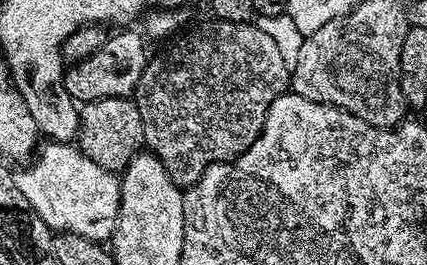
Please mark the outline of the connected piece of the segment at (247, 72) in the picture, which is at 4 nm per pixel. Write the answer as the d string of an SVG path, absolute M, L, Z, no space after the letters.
M210 19L207 25L196 26L191 33L184 34L179 41L172 42L163 53L158 53L155 57L153 54L147 60L144 71L140 75L140 83L134 88L132 99L140 111L142 139L145 148L153 153L156 159L160 159L160 163L164 165L164 171L179 187L194 185L200 179L200 175L204 175L204 171L209 165L215 165L217 161L233 161L241 153L248 151L248 147L252 147L252 143L256 143L256 139L262 133L262 128L266 122L268 107L281 93L290 89L291 72L284 62L283 56L280 55L275 40L258 29L254 23L228 23L227 21Z

